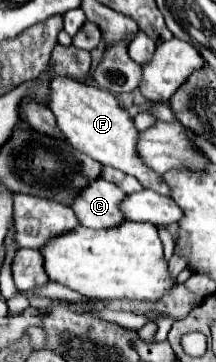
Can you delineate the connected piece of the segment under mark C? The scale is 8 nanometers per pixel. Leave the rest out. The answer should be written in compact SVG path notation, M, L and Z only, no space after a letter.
M105 179L93 181L87 189L81 191L81 195L71 205L81 225L91 229L107 229L107 227L119 227L119 223L125 223L125 215L121 211L121 201L127 195L119 191L113 183Z

